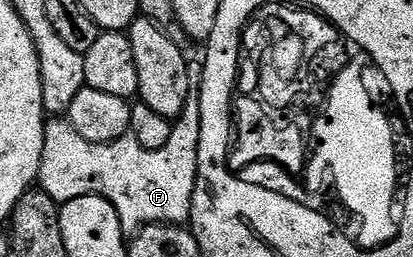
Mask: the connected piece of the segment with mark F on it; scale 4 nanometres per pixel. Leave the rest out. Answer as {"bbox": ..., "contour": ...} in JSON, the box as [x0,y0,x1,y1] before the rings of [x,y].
{"bbox":[37,86,201,229],"contour":[[[191,86],[189,89],[189,97],[187,98],[187,104],[183,110],[182,115],[179,116],[177,122],[172,126],[171,136],[167,144],[161,149],[156,151],[150,151],[140,145],[135,136],[128,133],[122,135],[120,139],[114,139],[112,143],[94,143],[89,141],[85,137],[81,137],[81,133],[77,133],[77,129],[73,129],[73,125],[66,118],[60,117],[60,119],[52,118],[48,122],[45,129],[45,149],[43,150],[43,156],[41,157],[41,169],[39,170],[39,177],[37,180],[38,186],[55,201],[57,204],[65,204],[69,201],[73,201],[77,197],[82,195],[100,195],[102,199],[108,199],[108,201],[117,209],[124,228],[142,229],[153,223],[170,223],[172,225],[183,225],[191,218],[191,202],[193,201],[193,193],[195,192],[195,182],[197,181],[197,149],[199,148],[199,138],[201,137],[201,105],[199,104],[199,89],[198,86]]]}

